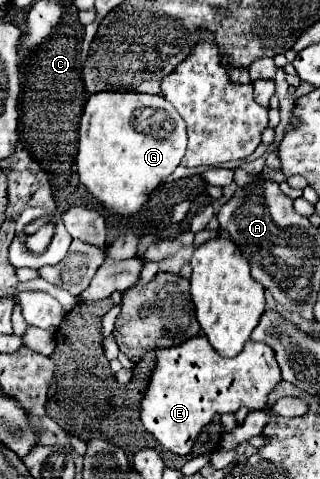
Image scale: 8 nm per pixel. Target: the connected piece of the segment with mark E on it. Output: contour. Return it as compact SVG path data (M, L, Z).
M197 335L177 347L159 349L157 367L151 375L149 389L141 401L141 423L167 451L177 453L177 455L187 455L193 447L195 437L213 419L215 413L235 413L243 405L253 411L265 409L269 393L273 391L273 387L277 387L279 381L281 381L281 371L277 367L273 349L267 343L247 341L245 349L239 355L227 359L227 357L217 355L217 351L213 351L205 335Z

